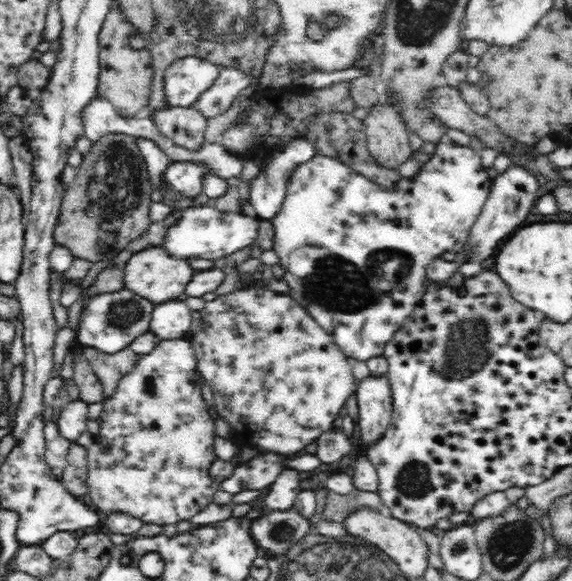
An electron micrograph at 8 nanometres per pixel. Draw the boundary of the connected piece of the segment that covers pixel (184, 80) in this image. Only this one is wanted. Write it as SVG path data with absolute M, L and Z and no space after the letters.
M187 56L167 66L163 76L165 101L173 107L189 107L215 83L220 70L205 57Z

